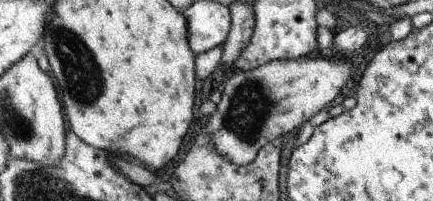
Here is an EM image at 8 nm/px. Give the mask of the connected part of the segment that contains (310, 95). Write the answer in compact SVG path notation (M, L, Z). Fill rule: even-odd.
M317 54L298 60L277 60L259 66L255 70L237 71L225 83L221 101L216 105L214 114L209 115L205 130L213 140L216 151L223 159L236 166L246 166L258 157L259 150L281 138L283 133L293 131L297 125L309 121L321 109L325 109L347 81L351 81L353 71L350 63L339 62L336 55Z

